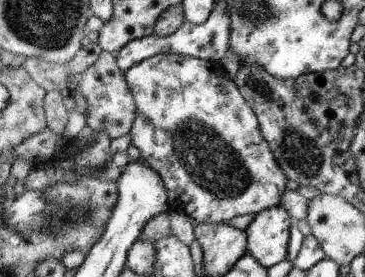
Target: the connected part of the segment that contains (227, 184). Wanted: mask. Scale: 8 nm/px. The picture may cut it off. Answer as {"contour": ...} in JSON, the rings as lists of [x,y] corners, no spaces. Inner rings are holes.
{"contour":[[[161,53],[144,59],[131,67],[126,73],[129,90],[133,95],[136,106],[136,119],[134,120],[130,134],[133,138],[134,145],[141,152],[144,163],[151,167],[153,171],[164,181],[167,191],[168,206],[171,210],[179,210],[189,216],[194,224],[196,223],[229,223],[241,215],[256,215],[261,211],[269,210],[271,207],[277,207],[284,199],[288,177],[285,176],[283,169],[277,164],[276,157],[273,156],[272,149],[269,148],[268,141],[264,139],[260,131],[259,117],[253,112],[251,105],[244,99],[244,95],[239,95],[239,87],[229,79],[229,95],[227,95],[227,77],[221,75],[221,71],[215,67],[217,62],[213,62],[213,79],[211,79],[211,63],[202,58],[187,57],[183,55],[171,55],[171,53]]]}

